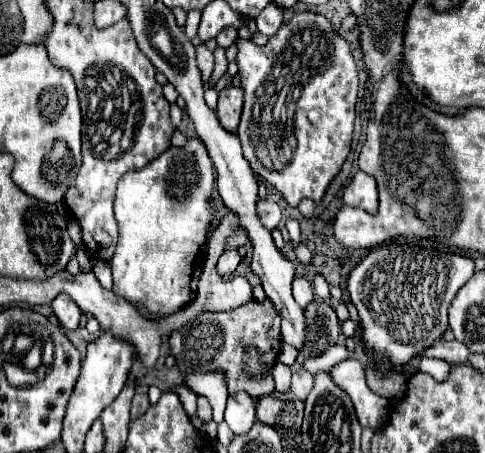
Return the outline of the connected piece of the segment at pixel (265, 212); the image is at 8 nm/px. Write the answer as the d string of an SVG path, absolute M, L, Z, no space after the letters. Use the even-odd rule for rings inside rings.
M260 200L258 202L258 216L266 224L268 230L276 230L282 220L282 208L274 200Z

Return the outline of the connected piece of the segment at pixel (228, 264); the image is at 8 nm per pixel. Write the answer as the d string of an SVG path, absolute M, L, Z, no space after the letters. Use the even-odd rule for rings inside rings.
M224 250L224 254L218 260L218 274L232 276L240 262L242 262L242 256L238 254L238 250Z

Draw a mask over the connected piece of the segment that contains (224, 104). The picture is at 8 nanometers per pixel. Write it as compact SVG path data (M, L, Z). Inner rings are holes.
M226 86L220 92L220 100L218 100L218 110L216 116L220 120L220 124L228 130L228 132L236 132L238 124L240 124L240 116L242 116L242 102L244 102L244 92L240 86Z

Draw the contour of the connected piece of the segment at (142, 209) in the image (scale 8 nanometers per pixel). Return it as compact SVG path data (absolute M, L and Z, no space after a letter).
M188 140L186 148L168 148L162 156L136 172L128 172L118 182L114 212L120 240L110 262L114 292L130 302L142 302L158 316L170 316L196 298L202 264L206 260L206 226L210 220L208 196L214 194L214 166L200 140Z

